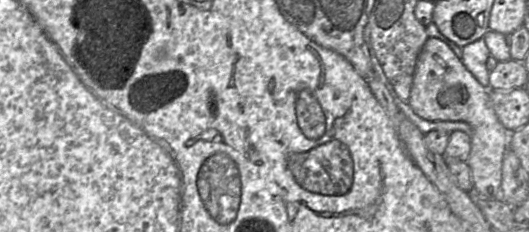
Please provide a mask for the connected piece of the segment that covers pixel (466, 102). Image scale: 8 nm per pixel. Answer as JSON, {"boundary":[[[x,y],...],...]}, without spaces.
{"boundary":[[[429,37],[418,57],[410,97],[407,102],[415,114],[428,121],[463,121],[472,128],[471,150],[467,159],[476,199],[501,199],[502,167],[510,146],[510,134],[498,119],[490,99],[490,89],[483,87],[452,49],[441,40]]]}

